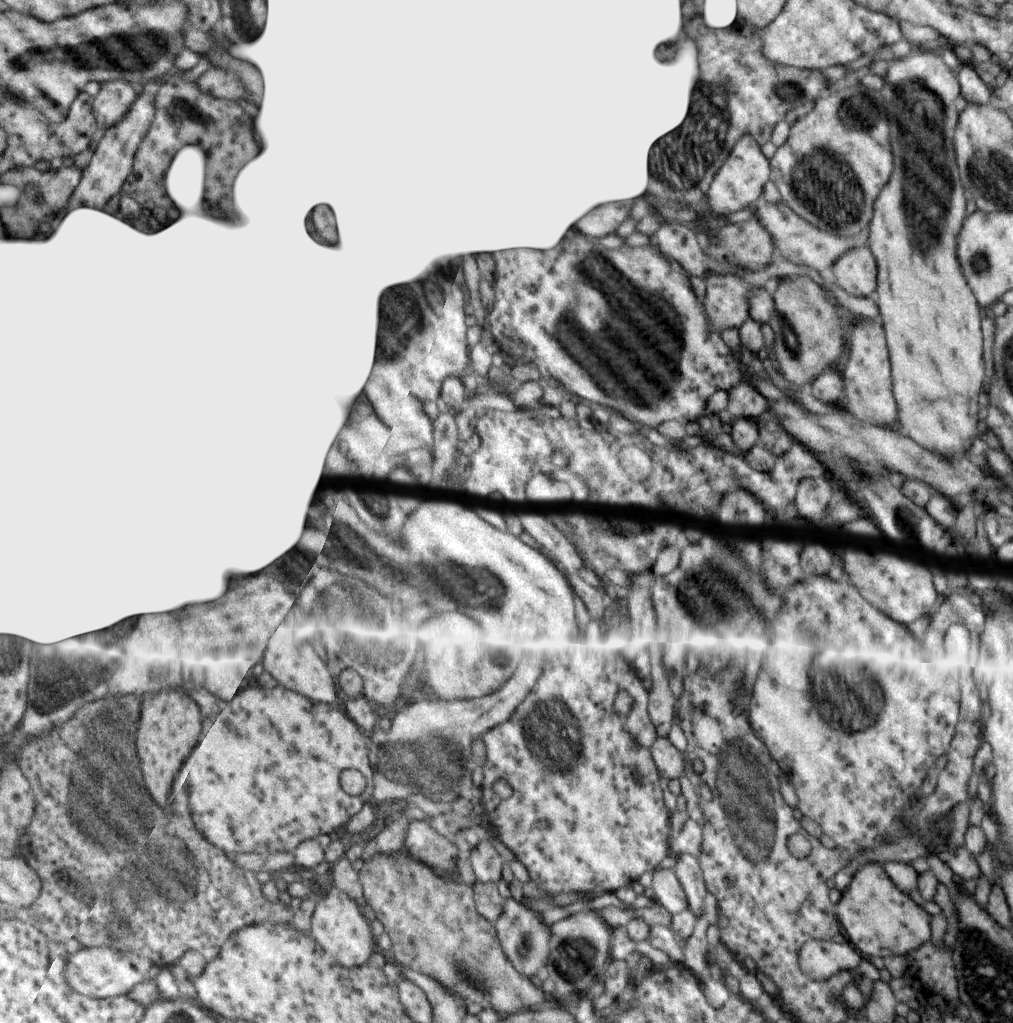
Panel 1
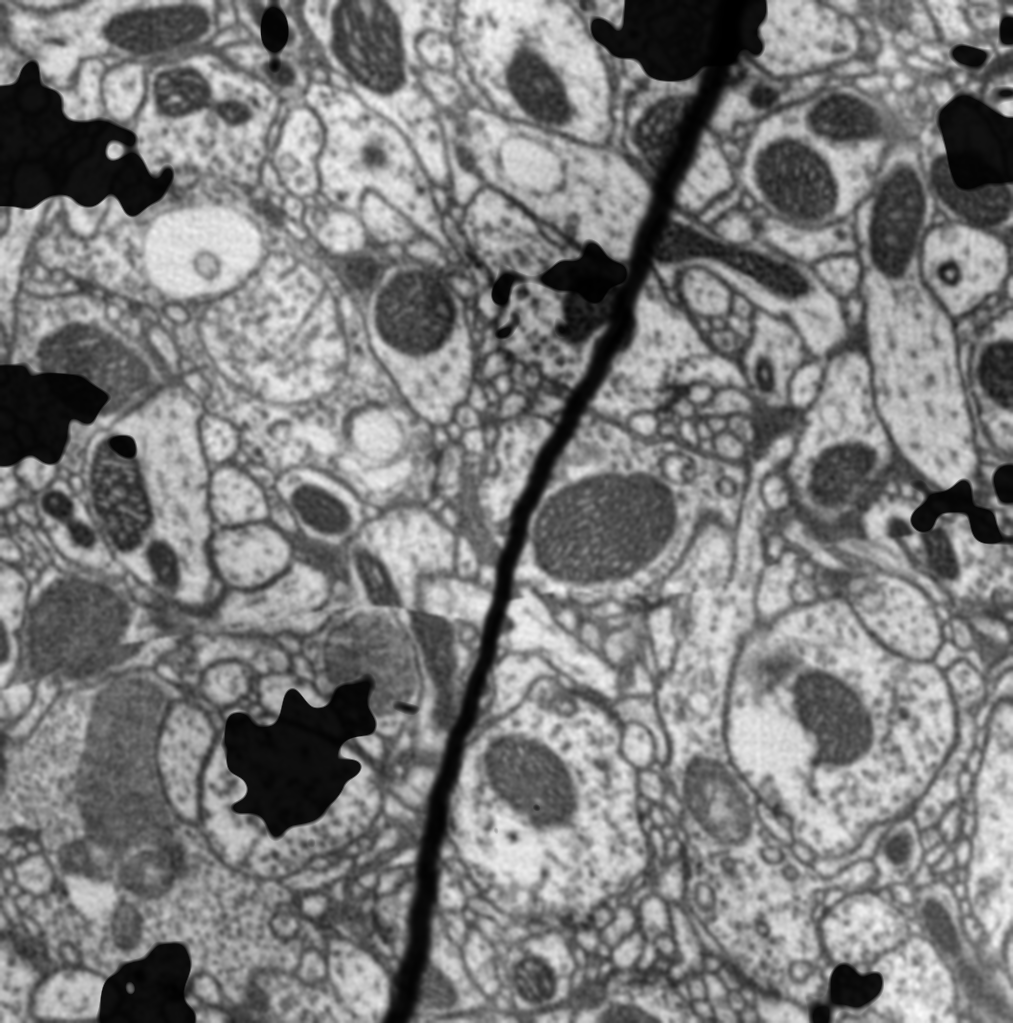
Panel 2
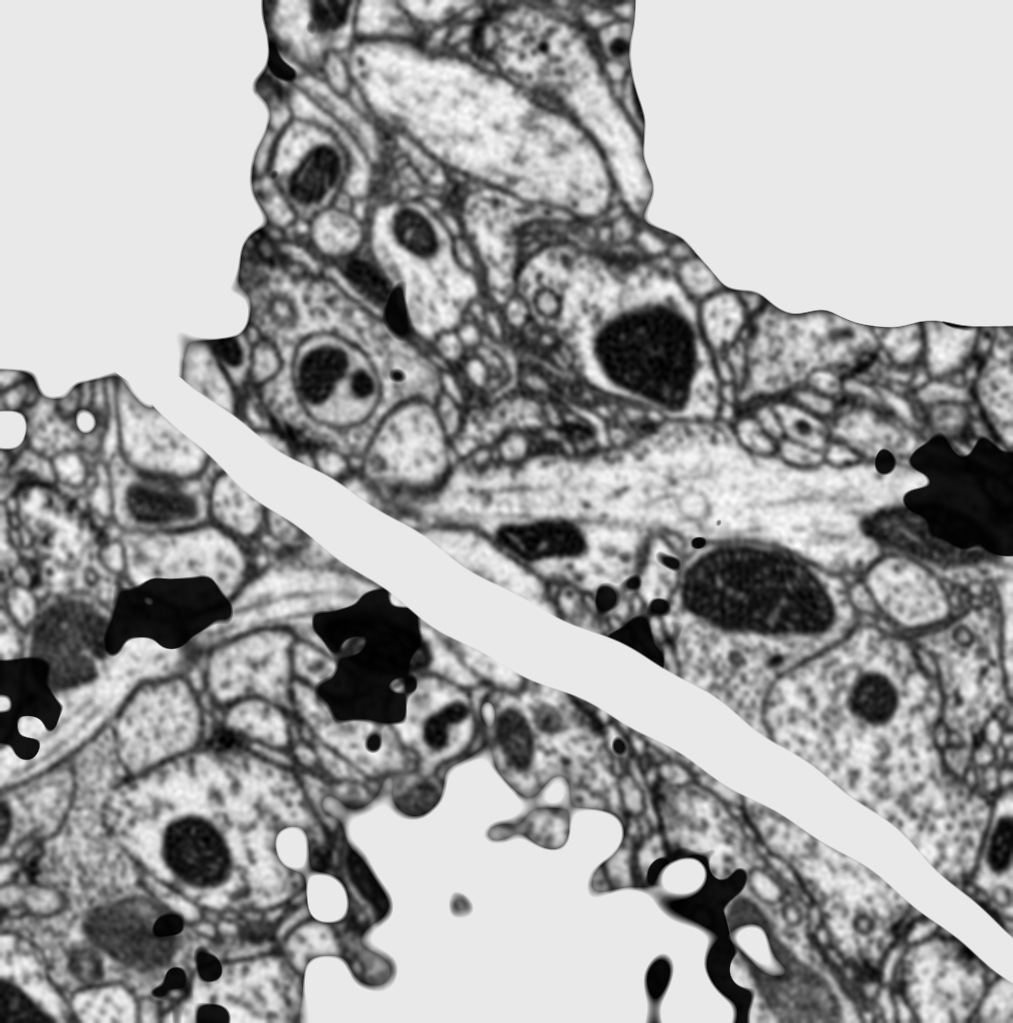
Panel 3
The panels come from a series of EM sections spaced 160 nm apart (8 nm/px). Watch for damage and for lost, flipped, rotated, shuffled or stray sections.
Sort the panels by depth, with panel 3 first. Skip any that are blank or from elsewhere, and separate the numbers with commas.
3, 1, 2

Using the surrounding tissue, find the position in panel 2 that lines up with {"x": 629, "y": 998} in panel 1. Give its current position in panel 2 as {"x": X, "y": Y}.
{"x": 607, "y": 1011}

